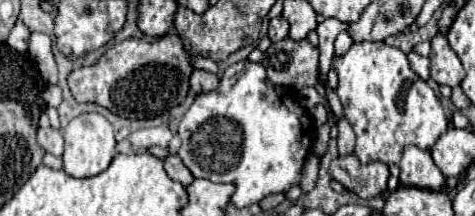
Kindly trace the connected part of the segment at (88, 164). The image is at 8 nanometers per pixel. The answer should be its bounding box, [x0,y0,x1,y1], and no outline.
[63,114,149,178]

